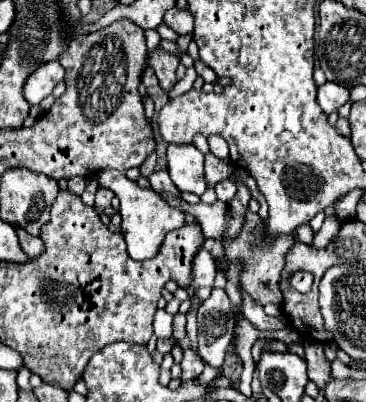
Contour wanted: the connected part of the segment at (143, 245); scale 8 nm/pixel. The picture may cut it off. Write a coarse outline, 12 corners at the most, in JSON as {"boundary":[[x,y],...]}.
{"boundary":[[115,169],[99,187],[119,201],[129,257],[157,255],[185,215]]}

